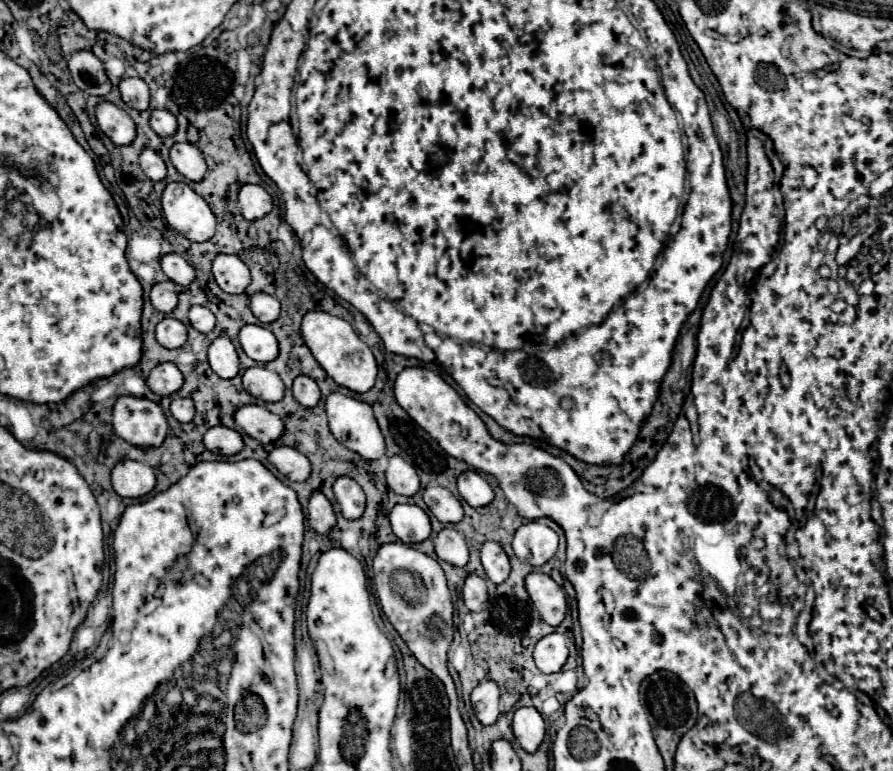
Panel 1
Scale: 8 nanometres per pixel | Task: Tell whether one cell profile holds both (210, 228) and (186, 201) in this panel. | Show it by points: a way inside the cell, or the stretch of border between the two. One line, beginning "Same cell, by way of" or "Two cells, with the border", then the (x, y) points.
Same cell, by way of (194, 214)

